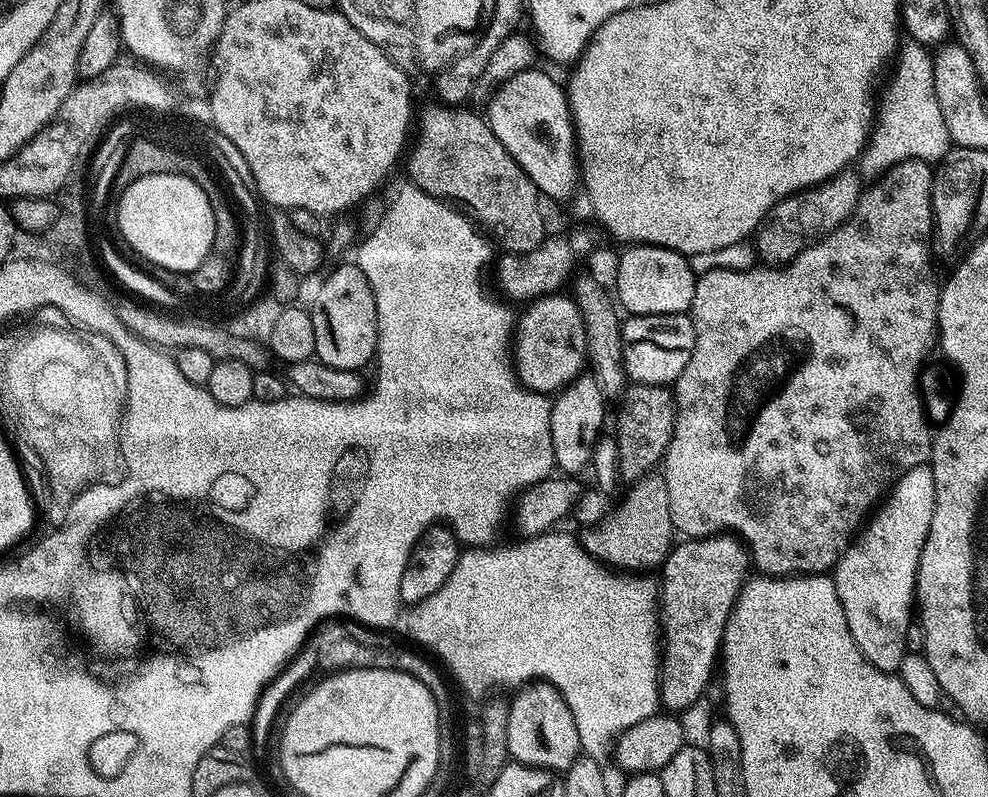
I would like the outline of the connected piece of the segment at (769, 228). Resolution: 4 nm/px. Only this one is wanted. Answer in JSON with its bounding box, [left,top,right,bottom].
[754,169,864,267]

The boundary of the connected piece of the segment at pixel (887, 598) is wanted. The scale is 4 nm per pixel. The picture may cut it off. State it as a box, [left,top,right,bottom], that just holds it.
[834,464,936,673]

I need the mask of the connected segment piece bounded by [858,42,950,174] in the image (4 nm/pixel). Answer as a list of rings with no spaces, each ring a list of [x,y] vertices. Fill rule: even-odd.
[[[915,42],[905,43],[899,49],[894,86],[888,92],[888,101],[879,105],[869,144],[858,161],[865,173],[883,174],[898,162],[907,160],[939,162],[950,151],[946,122],[934,94],[934,74],[930,70],[928,52],[925,45]]]

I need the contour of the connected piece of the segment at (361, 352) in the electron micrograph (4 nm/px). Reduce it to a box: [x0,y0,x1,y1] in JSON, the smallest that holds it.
[310,262,378,372]

